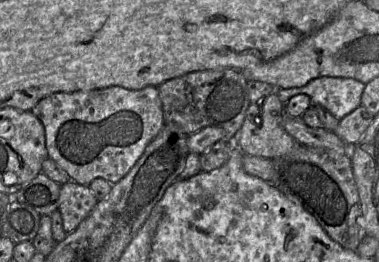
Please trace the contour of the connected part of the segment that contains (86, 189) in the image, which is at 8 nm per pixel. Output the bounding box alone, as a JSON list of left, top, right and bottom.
[58,180,98,234]

